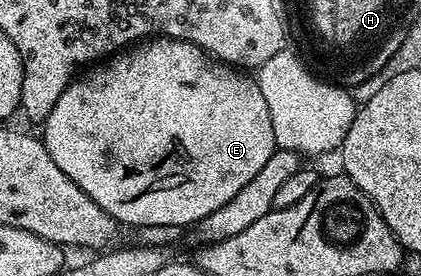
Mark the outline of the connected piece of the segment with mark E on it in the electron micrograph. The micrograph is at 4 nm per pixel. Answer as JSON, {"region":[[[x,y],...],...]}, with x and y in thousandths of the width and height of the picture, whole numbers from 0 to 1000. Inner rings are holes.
{"region":[[[354,138],[221,239],[209,264],[202,286],[190,279],[173,293],[147,351],[138,351],[128,395],[119,395],[119,424],[100,449],[100,500],[119,569],[128,569],[128,598],[138,598],[138,612],[147,612],[147,627],[157,627],[157,641],[166,641],[166,656],[195,685],[195,699],[211,707],[238,754],[261,772],[278,812],[306,808],[316,830],[356,815],[454,826],[480,801],[480,786],[499,786],[508,757],[527,757],[527,743],[537,743],[537,728],[546,728],[546,714],[556,714],[556,699],[565,699],[565,685],[575,685],[575,670],[584,670],[584,656],[594,656],[594,641],[603,641],[603,627],[613,627],[613,612],[622,612],[622,598],[632,598],[632,583],[641,583],[641,569],[660,543],[641,395],[632,395],[632,351],[622,351],[615,297],[601,275],[599,286],[589,275],[596,268],[506,214],[494,188],[437,141]]]}

